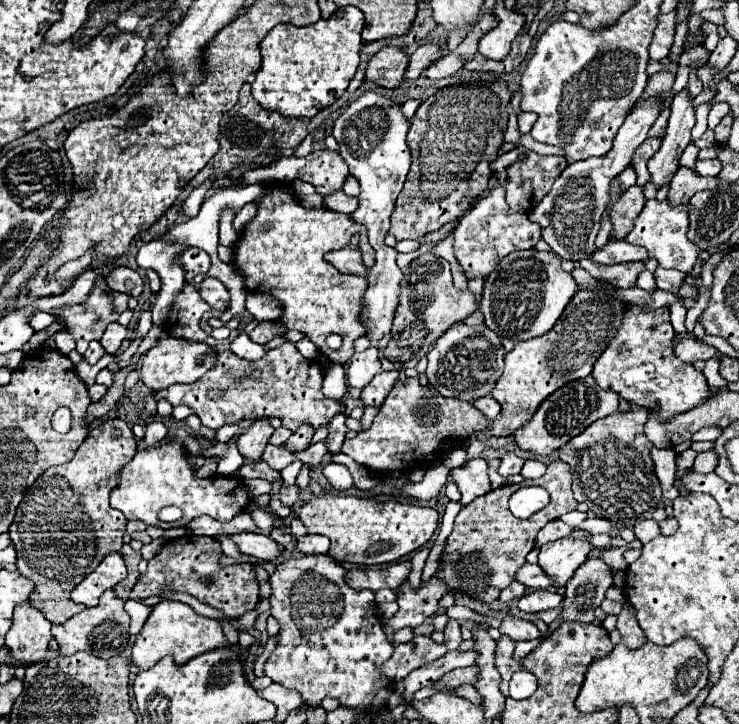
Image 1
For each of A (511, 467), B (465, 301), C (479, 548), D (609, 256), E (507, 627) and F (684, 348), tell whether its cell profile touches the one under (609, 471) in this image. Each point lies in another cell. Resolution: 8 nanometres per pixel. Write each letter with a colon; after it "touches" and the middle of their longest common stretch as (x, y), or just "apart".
A: apart
B: apart
C: touches (571, 478)
D: apart
E: apart
F: apart

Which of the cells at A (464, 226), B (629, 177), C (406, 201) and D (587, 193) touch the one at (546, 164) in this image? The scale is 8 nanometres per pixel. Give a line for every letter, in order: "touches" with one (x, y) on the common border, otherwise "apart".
A: touches (506, 201)
B: apart
C: touches (490, 166)
D: touches (549, 190)

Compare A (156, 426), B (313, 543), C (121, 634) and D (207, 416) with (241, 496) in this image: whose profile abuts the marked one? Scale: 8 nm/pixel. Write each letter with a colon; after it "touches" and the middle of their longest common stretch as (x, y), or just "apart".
A: touches (150, 447)
B: apart
C: apart
D: apart

